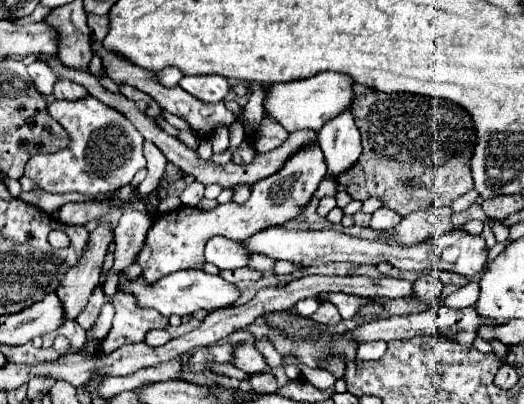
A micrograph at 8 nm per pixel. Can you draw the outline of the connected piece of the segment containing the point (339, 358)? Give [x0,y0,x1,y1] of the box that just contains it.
[320,355,346,379]

